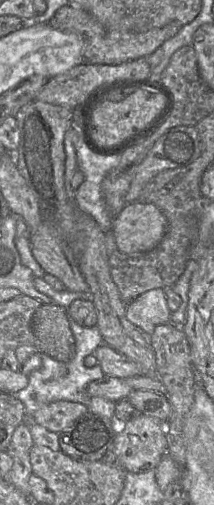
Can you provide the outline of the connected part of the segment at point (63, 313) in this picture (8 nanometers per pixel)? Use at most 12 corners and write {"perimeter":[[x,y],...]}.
{"perimeter":[[42,304],[32,318],[35,347],[64,363],[75,356],[66,308]]}

